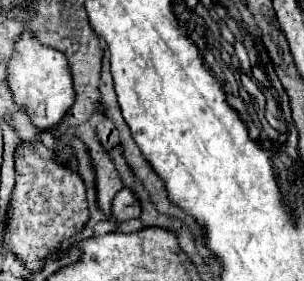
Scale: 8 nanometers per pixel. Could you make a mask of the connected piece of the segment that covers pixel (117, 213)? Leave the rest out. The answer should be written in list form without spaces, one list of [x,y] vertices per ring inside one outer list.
[[[127,188],[119,190],[113,198],[113,204],[111,204],[111,220],[117,224],[123,224],[123,222],[137,218],[137,216],[139,216],[139,202],[133,196],[133,192]]]

